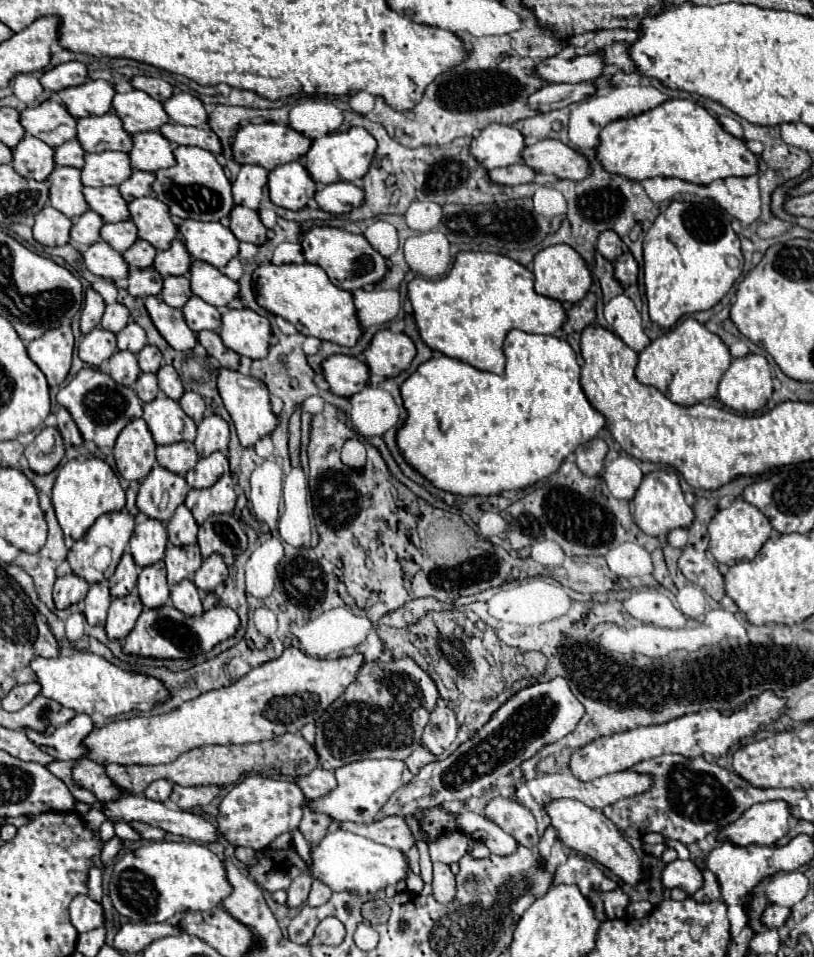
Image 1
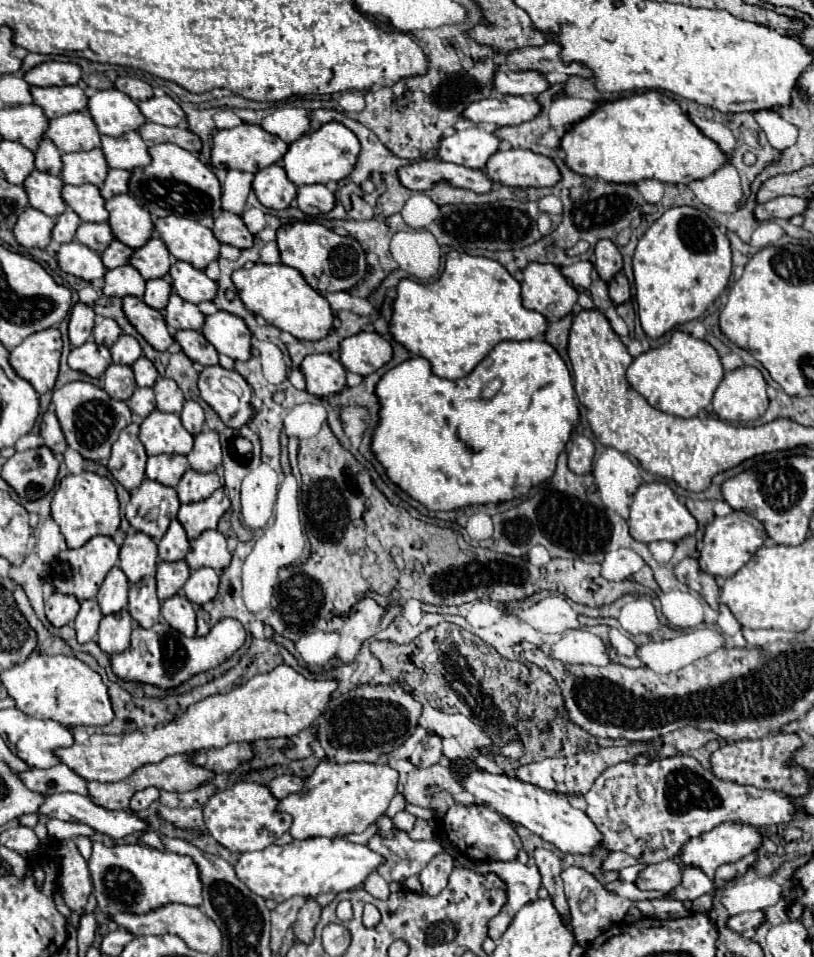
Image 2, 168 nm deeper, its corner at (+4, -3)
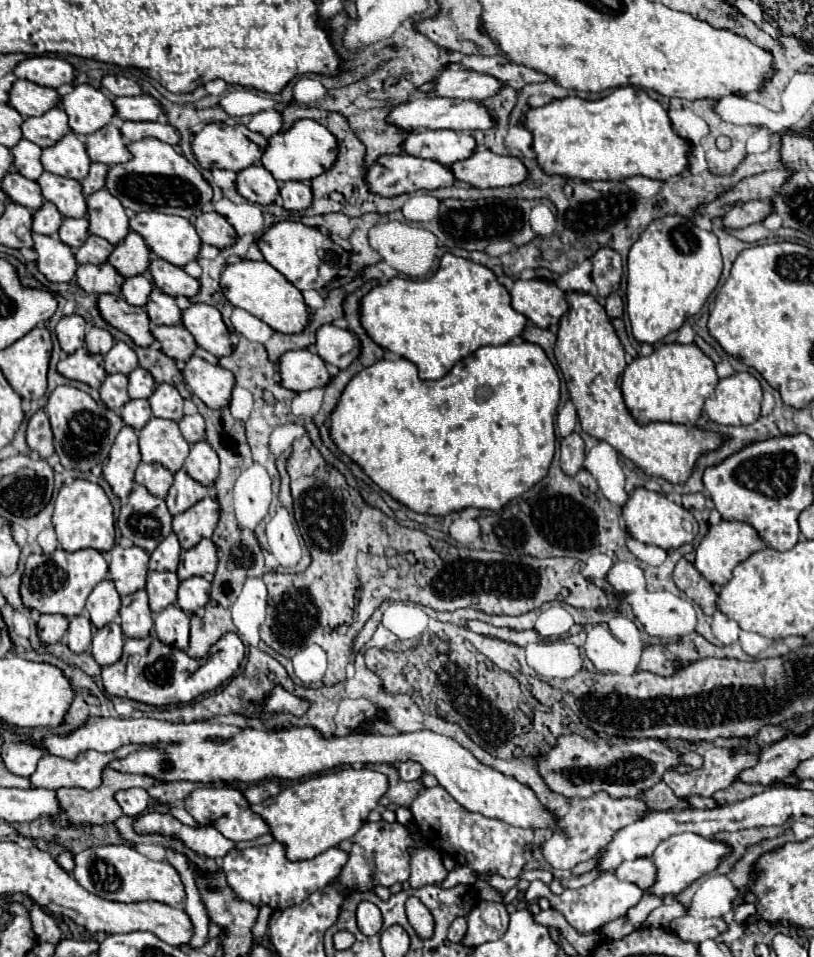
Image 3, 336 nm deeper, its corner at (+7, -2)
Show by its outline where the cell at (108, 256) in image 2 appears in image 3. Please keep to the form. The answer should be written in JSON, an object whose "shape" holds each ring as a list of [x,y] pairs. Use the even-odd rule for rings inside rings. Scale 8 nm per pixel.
{"shape":[[[90,235],[90,239],[76,251],[78,263],[92,263],[92,265],[102,265],[108,261],[110,253],[114,251],[114,245],[110,245],[106,239]]]}

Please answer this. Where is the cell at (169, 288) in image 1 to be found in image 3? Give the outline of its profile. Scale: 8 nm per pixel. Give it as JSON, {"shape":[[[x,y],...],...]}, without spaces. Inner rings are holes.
{"shape":[[[136,275],[136,277],[126,279],[126,283],[122,285],[122,295],[130,305],[146,307],[146,299],[150,297],[152,289],[154,289],[154,283],[150,277]]]}

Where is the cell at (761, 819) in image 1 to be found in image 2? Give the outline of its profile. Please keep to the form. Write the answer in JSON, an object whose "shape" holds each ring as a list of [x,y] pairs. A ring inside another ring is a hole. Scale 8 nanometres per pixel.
{"shape":[[[725,822],[725,824],[719,824],[717,828],[701,834],[701,836],[695,836],[693,840],[687,840],[683,846],[681,846],[681,852],[679,852],[679,860],[681,860],[681,868],[689,868],[689,866],[695,866],[699,870],[703,870],[711,880],[715,876],[715,870],[723,864],[733,864],[733,862],[739,862],[741,858],[745,858],[747,854],[751,854],[763,840],[763,834],[759,828],[755,826],[747,826],[747,824],[731,824],[731,822]]]}

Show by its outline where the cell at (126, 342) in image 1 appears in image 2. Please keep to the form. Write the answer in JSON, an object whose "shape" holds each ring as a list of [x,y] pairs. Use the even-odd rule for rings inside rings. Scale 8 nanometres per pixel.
{"shape":[[[121,334],[119,340],[115,342],[115,346],[111,348],[113,364],[127,364],[127,366],[131,366],[139,356],[141,356],[139,342],[133,336],[127,336],[127,334]]]}

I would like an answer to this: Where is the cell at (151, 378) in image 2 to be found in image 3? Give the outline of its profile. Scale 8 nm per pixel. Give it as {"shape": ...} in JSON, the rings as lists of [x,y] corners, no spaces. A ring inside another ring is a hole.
{"shape":[[[142,367],[134,369],[128,375],[128,381],[130,381],[130,385],[128,385],[130,399],[148,399],[152,395],[154,387],[156,387],[154,377],[146,369],[142,369]]]}

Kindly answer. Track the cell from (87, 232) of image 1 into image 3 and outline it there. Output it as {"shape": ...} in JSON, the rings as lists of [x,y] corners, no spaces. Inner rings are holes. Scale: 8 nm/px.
{"shape":[[[44,203],[36,213],[34,213],[34,223],[32,223],[32,231],[34,233],[42,233],[42,235],[56,235],[58,227],[62,225],[62,215],[60,211],[54,207],[54,203]]]}

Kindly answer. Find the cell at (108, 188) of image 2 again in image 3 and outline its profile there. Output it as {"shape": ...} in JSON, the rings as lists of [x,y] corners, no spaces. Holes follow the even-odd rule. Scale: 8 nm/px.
{"shape":[[[92,163],[88,177],[82,181],[84,195],[92,195],[92,193],[96,193],[96,191],[100,191],[100,189],[106,187],[108,169],[110,169],[110,167],[104,165],[104,163]]]}

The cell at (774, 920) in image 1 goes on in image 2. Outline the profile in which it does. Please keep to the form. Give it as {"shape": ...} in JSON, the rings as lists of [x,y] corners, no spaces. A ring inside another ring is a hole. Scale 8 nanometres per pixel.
{"shape":[[[743,912],[737,916],[731,916],[727,920],[727,928],[731,928],[733,932],[751,932],[753,928],[757,928],[759,924],[763,924],[763,914],[761,912]]]}

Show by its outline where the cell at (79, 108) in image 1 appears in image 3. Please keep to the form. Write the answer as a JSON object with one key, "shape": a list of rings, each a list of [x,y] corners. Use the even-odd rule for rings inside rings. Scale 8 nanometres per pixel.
{"shape":[[[18,79],[10,89],[10,105],[22,117],[44,115],[50,107],[60,105],[60,93],[50,87],[40,87],[26,79]]]}

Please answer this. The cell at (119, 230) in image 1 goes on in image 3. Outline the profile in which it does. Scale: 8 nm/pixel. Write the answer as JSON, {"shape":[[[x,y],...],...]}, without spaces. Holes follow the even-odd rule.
{"shape":[[[86,217],[82,219],[64,219],[62,221],[62,227],[58,231],[58,237],[72,249],[78,249],[82,247],[82,243],[86,243],[86,239],[90,237],[90,231],[88,231],[90,223]]]}

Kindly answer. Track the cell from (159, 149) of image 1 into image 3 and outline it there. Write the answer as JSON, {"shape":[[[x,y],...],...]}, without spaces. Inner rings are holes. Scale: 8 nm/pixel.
{"shape":[[[112,123],[88,135],[86,149],[92,161],[106,163],[106,165],[128,163],[132,159],[132,153],[128,151],[128,141],[124,139],[122,131]]]}

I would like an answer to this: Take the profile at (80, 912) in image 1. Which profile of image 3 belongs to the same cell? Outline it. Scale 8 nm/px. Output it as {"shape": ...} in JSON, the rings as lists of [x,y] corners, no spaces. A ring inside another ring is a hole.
{"shape":[[[68,849],[60,851],[60,853],[56,855],[56,863],[58,863],[66,873],[72,875],[72,871],[74,871],[74,853],[68,851]]]}

